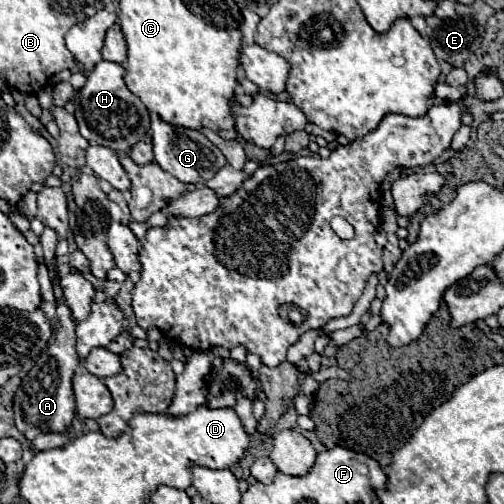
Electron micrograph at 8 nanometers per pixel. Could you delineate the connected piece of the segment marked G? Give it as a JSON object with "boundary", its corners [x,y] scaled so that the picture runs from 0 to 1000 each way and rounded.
{"boundary":[[[298,224],[298,232],[302,232],[302,284],[306,284],[310,323],[329,343],[345,347],[353,359],[405,367],[413,355],[421,355],[448,327],[448,312],[440,308],[440,300],[425,284],[417,284],[401,268],[401,260],[345,252],[345,248],[321,240],[310,224]]]}

